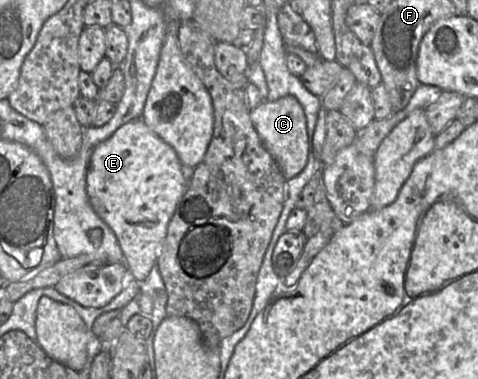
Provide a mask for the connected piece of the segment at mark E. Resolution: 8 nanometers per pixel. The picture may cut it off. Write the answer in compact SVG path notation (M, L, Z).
M140 118L132 120L106 141L95 147L86 174L86 191L89 202L98 216L113 230L125 256L125 266L134 279L144 280L161 252L168 224L177 204L188 189L193 168L184 166L175 150L163 141Z

